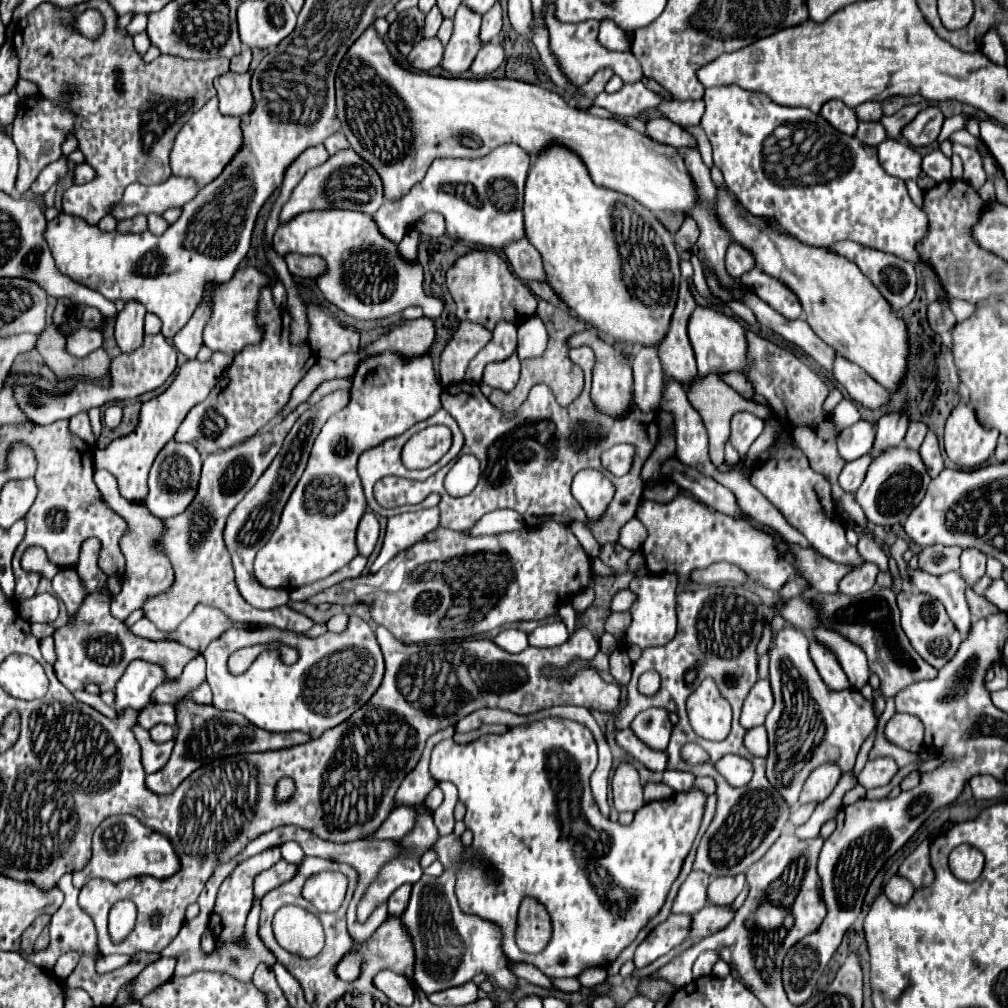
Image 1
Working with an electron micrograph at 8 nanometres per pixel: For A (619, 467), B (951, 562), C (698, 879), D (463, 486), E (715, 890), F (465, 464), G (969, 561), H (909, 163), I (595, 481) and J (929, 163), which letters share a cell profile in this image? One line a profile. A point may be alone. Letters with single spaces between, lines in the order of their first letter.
A
B
C
D F
E
G
H
I
J

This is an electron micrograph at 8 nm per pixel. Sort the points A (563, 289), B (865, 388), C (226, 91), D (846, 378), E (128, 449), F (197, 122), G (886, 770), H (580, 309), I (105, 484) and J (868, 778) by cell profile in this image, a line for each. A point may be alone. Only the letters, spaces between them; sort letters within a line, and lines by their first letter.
A H
B D
C
E
F
G J
I

